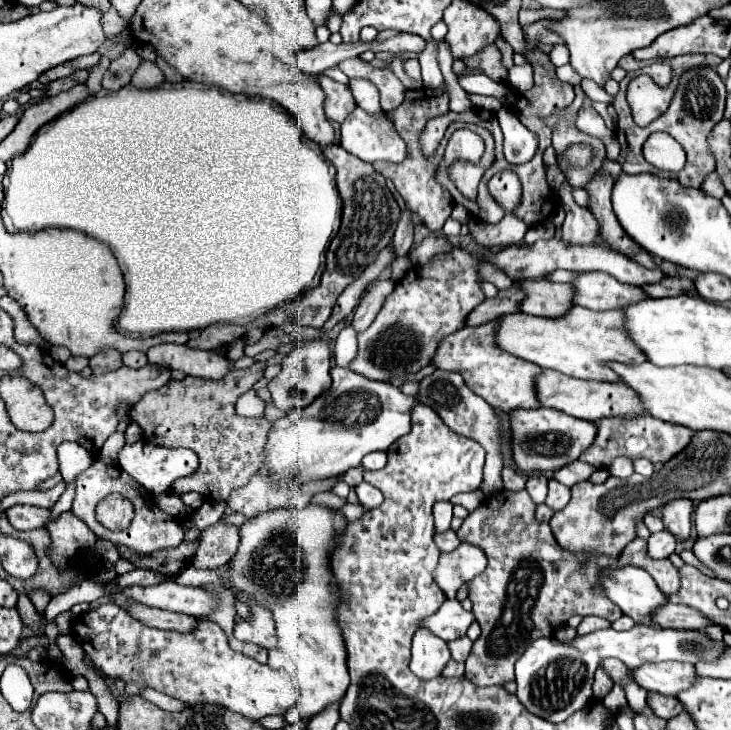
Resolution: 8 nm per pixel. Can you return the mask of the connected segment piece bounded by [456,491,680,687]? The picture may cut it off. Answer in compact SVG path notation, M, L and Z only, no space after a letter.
M500 491L494 501L484 501L472 511L462 527L456 531L462 541L478 545L486 557L488 567L474 581L470 581L468 599L474 605L474 617L482 627L482 635L474 641L472 653L466 659L464 677L476 687L498 685L514 681L514 663L526 647L538 637L552 637L556 627L564 627L570 615L598 615L608 621L622 617L622 611L606 601L602 593L594 595L598 569L618 565L640 565L646 569L662 593L678 591L678 569L666 561L650 561L646 557L646 541L634 539L618 557L586 555L562 549L550 531L548 523L534 517L534 501L526 491Z

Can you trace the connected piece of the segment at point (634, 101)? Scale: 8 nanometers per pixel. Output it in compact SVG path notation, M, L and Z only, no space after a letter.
M640 75L628 85L628 105L632 109L632 117L636 125L646 127L654 119L658 119L670 105L678 79L672 79L670 85L660 87L648 75Z

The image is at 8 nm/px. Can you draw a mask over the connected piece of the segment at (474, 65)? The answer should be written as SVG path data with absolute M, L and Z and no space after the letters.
M490 45L482 53L476 53L474 57L470 57L466 65L470 65L470 69L482 69L494 81L500 81L496 78L501 78L502 82L507 82L508 71L502 67L500 61L502 61L500 51L494 45Z

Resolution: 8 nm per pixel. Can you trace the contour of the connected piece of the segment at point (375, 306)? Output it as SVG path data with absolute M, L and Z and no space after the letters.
M378 279L378 281L364 293L360 305L358 305L356 311L354 311L354 319L352 319L352 327L354 327L356 333L362 333L362 331L366 331L366 329L372 325L372 321L374 321L374 317L378 315L382 303L384 303L384 299L386 299L386 295L390 295L392 289L394 289L394 283L392 283L390 279L386 279L386 281L380 281L380 279Z

